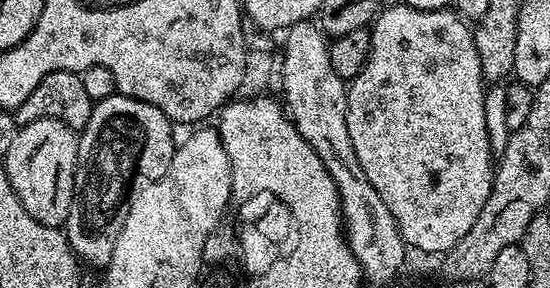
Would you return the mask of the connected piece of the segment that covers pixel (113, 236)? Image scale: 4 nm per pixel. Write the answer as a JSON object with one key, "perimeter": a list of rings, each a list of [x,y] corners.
{"perimeter":[[[114,94],[111,98],[103,98],[94,103],[91,118],[87,126],[80,129],[77,142],[77,169],[74,172],[74,194],[63,227],[69,245],[77,255],[78,261],[94,264],[98,270],[104,269],[111,262],[111,254],[115,250],[115,242],[119,238],[119,230],[123,230],[123,222],[129,213],[129,201],[134,191],[133,171],[145,176],[146,181],[156,180],[158,176],[171,166],[171,158],[175,147],[173,140],[174,125],[155,106],[130,96]]]}

